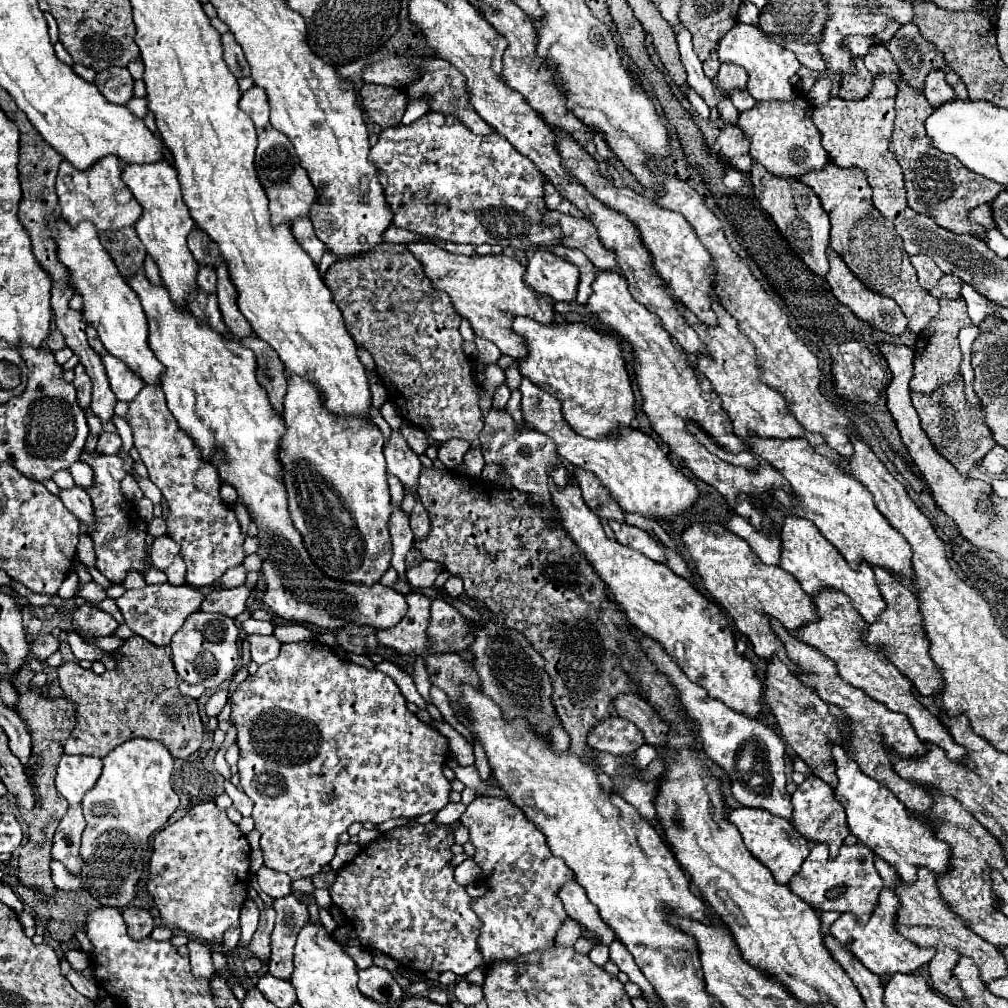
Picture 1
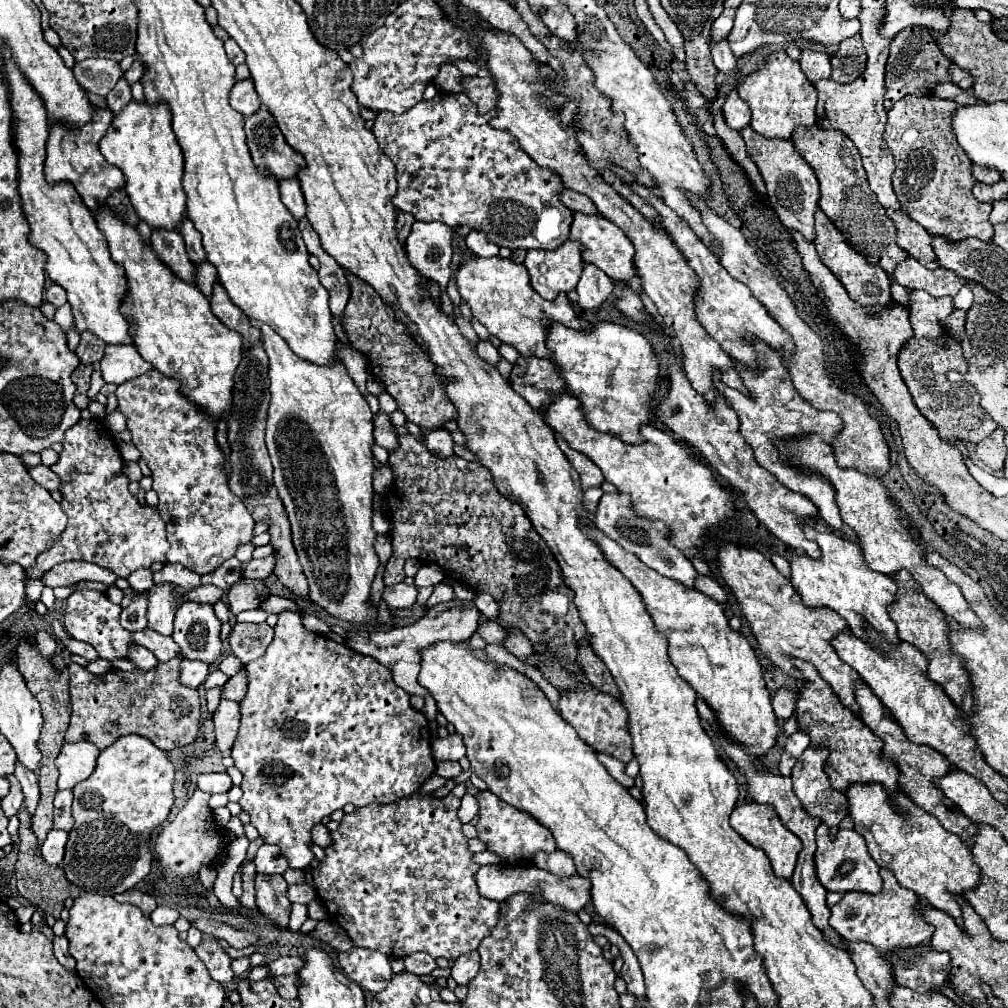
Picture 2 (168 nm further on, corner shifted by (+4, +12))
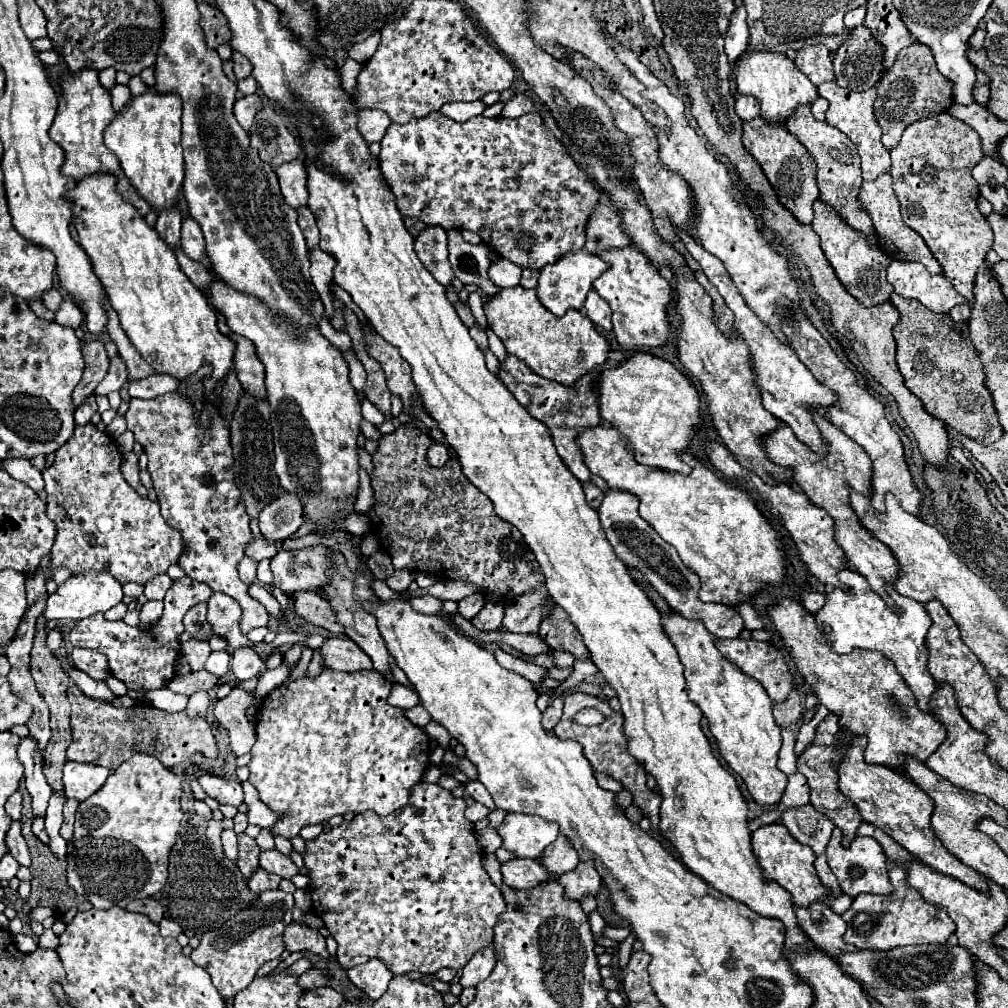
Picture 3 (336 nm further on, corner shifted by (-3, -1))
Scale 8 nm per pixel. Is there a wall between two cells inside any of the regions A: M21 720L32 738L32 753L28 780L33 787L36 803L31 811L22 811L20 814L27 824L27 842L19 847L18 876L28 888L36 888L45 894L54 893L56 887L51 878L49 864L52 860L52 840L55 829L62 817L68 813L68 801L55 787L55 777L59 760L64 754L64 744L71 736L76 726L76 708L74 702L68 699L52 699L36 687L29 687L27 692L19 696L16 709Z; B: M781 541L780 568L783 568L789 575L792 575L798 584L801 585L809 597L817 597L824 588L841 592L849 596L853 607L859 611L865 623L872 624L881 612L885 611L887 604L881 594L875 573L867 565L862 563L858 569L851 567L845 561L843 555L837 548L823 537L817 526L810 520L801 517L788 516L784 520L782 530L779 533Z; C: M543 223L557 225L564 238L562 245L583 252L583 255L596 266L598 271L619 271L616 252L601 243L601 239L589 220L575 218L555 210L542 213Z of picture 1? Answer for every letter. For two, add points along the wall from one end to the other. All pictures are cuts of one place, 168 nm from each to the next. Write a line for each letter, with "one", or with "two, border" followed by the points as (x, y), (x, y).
A: one
B: one
C: one

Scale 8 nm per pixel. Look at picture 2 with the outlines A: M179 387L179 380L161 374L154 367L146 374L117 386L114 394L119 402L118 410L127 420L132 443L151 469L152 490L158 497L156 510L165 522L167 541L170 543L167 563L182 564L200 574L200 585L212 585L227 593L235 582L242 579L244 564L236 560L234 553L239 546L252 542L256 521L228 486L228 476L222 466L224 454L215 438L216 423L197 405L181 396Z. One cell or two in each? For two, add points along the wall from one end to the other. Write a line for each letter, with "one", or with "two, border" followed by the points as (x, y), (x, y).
A: two, border (233, 557), (225, 559), (210, 572), (200, 575)

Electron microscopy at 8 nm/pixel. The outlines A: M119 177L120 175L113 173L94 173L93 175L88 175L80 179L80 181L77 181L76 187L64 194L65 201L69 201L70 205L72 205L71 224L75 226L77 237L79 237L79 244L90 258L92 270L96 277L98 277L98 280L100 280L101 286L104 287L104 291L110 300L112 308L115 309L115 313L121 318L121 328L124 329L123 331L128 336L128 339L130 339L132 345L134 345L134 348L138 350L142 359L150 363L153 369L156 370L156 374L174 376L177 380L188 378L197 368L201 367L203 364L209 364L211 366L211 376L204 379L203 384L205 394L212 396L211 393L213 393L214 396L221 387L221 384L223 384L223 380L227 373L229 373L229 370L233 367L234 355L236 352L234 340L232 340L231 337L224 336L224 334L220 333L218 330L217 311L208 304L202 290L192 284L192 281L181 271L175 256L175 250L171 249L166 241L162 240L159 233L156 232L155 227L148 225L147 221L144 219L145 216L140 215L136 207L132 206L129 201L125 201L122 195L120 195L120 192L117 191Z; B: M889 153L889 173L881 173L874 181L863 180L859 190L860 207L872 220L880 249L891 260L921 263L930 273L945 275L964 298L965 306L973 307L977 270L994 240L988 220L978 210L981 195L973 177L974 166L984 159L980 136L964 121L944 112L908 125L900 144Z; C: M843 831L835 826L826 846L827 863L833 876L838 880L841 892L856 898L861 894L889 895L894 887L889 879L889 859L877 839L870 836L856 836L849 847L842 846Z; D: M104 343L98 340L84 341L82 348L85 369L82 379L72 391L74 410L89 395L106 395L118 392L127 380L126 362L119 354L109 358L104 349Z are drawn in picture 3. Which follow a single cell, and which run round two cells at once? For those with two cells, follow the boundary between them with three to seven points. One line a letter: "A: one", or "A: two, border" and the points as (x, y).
A: one
B: two, border (888, 174), (891, 176), (901, 218), (923, 240), (942, 273)
C: one
D: two, border (110, 358), (105, 375), (94, 389), (95, 393)

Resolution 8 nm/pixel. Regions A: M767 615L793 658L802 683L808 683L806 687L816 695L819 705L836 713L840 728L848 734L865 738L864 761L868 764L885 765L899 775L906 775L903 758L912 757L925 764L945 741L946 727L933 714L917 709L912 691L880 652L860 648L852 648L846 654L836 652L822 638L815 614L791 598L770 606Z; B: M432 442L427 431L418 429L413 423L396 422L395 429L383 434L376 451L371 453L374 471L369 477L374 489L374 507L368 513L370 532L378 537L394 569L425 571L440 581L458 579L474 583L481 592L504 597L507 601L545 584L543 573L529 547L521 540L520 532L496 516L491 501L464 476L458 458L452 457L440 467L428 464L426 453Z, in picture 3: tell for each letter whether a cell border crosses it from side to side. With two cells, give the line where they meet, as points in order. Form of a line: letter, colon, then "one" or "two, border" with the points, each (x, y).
A: one
B: one

